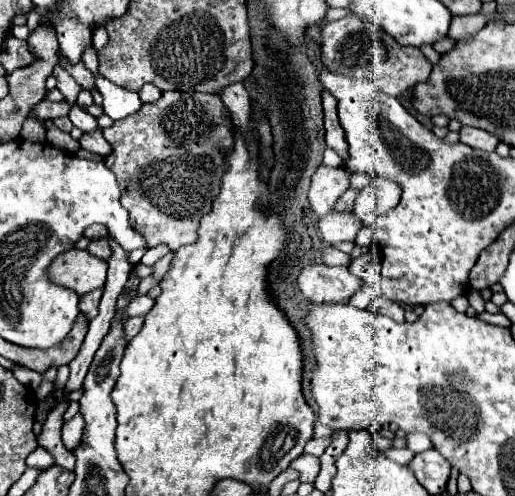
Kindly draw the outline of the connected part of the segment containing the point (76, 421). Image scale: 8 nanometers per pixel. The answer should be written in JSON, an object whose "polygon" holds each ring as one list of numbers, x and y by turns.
{"polygon":[[77,413,70,421,65,422,62,427,62,441,68,450,73,451,80,444,84,419,81,413]]}

